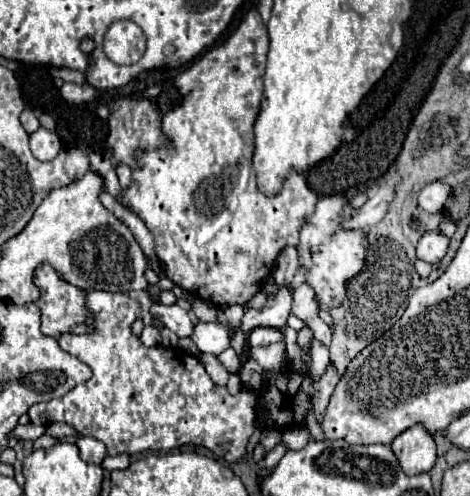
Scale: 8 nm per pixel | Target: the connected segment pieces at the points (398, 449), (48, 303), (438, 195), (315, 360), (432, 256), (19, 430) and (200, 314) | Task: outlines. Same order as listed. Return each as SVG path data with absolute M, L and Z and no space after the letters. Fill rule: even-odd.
M415 424L401 432L391 442L391 448L399 458L401 468L409 476L427 472L435 464L435 440L423 424Z
M49 264L37 266L33 274L35 286L41 290L37 306L41 310L41 332L49 338L59 340L63 334L91 334L95 330L95 318L87 308L87 290L81 290L69 282L65 282Z
M447 175L441 178L441 182L433 182L425 186L418 194L418 206L431 213L440 212L447 198L451 195L452 188L448 182L452 180L453 178Z
M313 340L313 346L311 346L311 368L313 368L311 374L315 380L319 380L329 368L329 350L321 346L317 340Z
M425 232L417 244L417 258L427 264L437 264L447 252L449 240L437 232Z
M27 424L27 426L17 426L13 430L13 436L19 436L23 440L37 440L39 436L45 434L45 426L35 426L35 424Z
M197 300L193 304L193 310L195 310L195 314L197 314L197 318L201 322L213 322L215 316L217 316L217 308L211 306L211 304L207 304L205 300Z

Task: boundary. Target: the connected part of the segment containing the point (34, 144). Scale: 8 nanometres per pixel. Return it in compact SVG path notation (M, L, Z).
M41 126L37 132L31 134L31 152L37 160L43 160L43 162L53 160L59 150L61 150L61 140L55 132Z

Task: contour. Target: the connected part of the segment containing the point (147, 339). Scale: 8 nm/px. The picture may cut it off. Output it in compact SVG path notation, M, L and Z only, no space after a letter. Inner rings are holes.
M145 326L143 334L141 334L141 342L143 342L145 346L157 346L157 344L161 344L161 334L159 334L159 330L157 330L155 326Z

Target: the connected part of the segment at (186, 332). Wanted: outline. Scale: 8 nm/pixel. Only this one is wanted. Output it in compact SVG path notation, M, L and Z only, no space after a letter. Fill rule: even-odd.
M153 304L151 314L157 314L161 322L175 332L179 338L189 338L193 334L193 322L189 320L187 312L181 310L177 304L173 306L163 306L163 304Z

